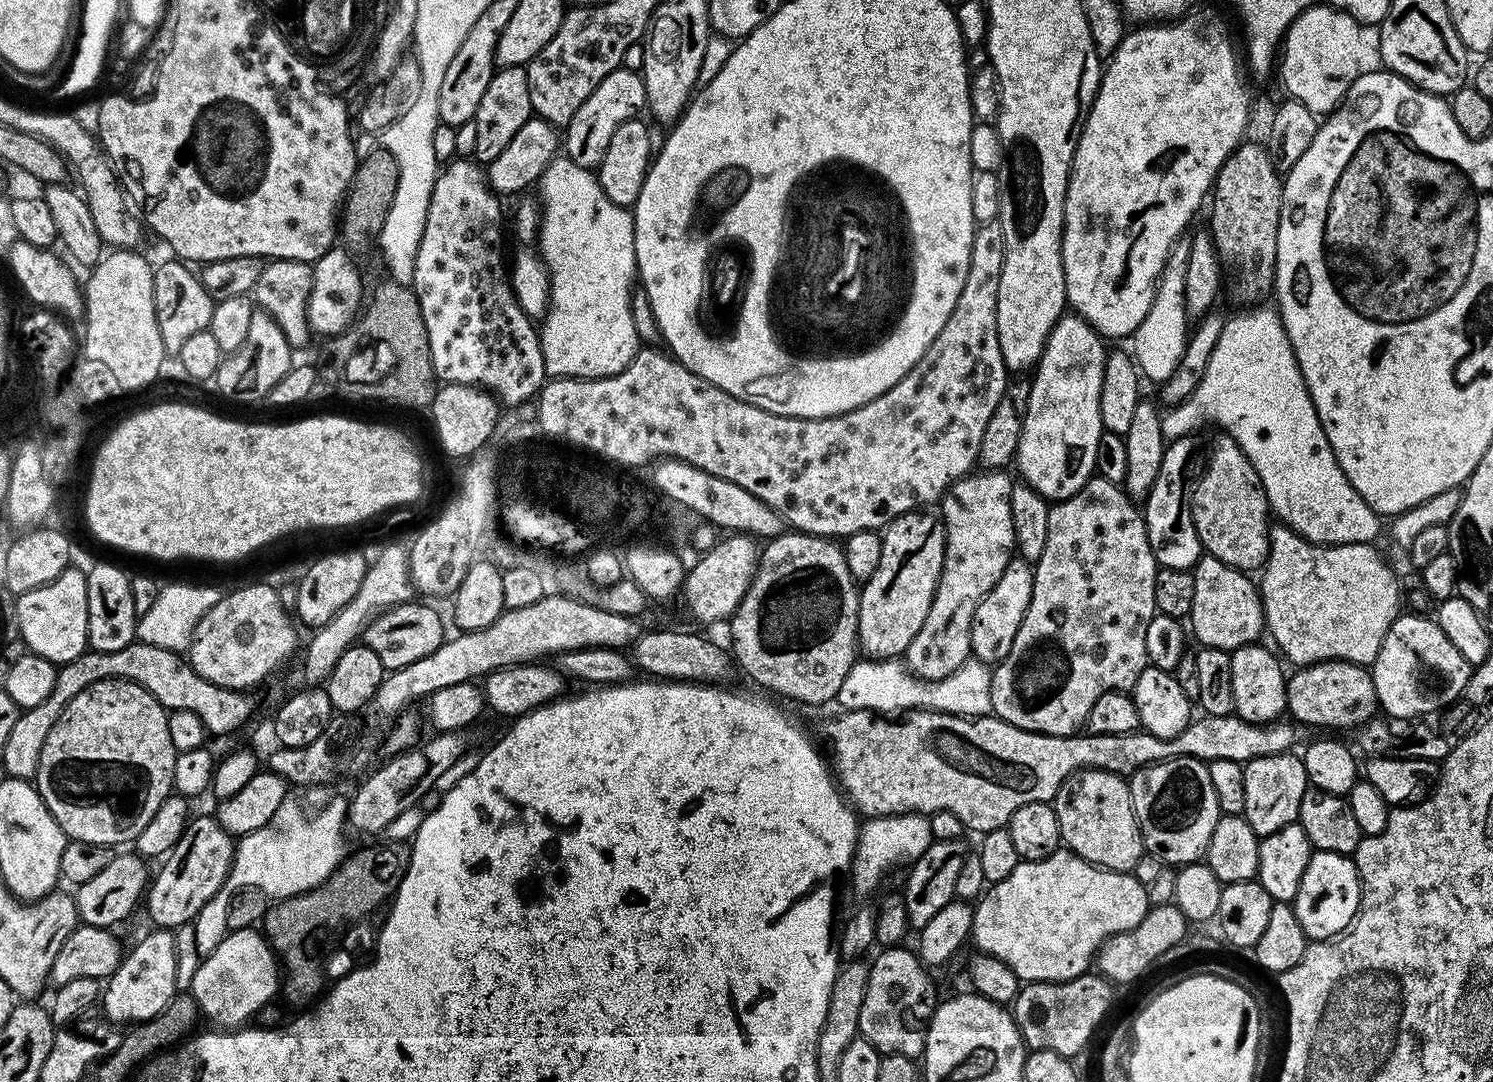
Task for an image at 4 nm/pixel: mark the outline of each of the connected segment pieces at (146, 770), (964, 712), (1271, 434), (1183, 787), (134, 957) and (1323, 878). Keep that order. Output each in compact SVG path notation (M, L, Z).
M129 680L94 682L82 694L74 694L62 710L54 730L42 746L34 781L40 797L68 840L95 844L131 845L142 834L146 822L158 814L158 806L173 795L176 751L170 742L167 708L162 707L142 686Z
M871 658L857 659L850 674L846 674L846 682L842 682L842 690L838 697L845 709L869 708L871 712L881 714L899 714L913 708L927 708L934 712L949 712L951 716L987 716L992 712L992 668L975 658L969 658L954 674L941 680L931 682L920 680L912 675L899 659L874 660Z
M1272 306L1259 308L1241 311L1244 313L1233 320L1232 317L1225 319L1218 346L1214 346L1214 354L1210 354L1210 366L1206 366L1202 382L1192 393L1197 401L1196 408L1211 410L1214 424L1224 427L1221 429L1238 442L1254 470L1258 470L1258 478L1268 495L1269 509L1275 515L1277 512L1287 527L1312 544L1344 542L1349 538L1371 541L1376 538L1372 536L1380 532L1381 517L1356 493L1354 486L1350 486L1346 474L1342 474L1342 466L1338 466L1338 458L1334 458L1334 450L1330 450L1279 311Z
M1179 756L1151 764L1133 774L1130 787L1147 855L1158 857L1168 866L1194 864L1205 859L1214 826L1218 826L1222 815L1205 761Z
M151 930L132 949L127 949L118 970L102 988L103 1015L117 1026L135 1026L154 1018L177 995L176 940L171 931Z
M1313 851L1306 874L1302 874L1302 882L1298 882L1294 907L1309 941L1333 940L1345 932L1360 909L1360 875L1355 859L1333 852Z

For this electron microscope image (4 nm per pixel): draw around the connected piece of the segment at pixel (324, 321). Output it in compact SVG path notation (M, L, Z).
M334 246L312 264L312 289L308 299L308 327L317 337L335 338L361 315L366 300L364 280L356 269L353 253L343 246Z

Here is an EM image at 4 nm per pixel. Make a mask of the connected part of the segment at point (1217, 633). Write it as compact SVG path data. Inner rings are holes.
M1201 555L1192 572L1194 578L1194 606L1190 617L1190 632L1200 639L1206 648L1221 648L1233 653L1236 649L1255 644L1266 632L1264 607L1260 601L1260 589L1251 575L1226 566L1218 558Z

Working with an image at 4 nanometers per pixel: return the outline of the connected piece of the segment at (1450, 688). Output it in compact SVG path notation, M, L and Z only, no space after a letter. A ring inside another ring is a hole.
M1424 614L1397 616L1378 650L1376 661L1370 665L1379 707L1389 717L1410 721L1457 703L1464 695L1472 669L1473 665L1458 652L1437 621Z

